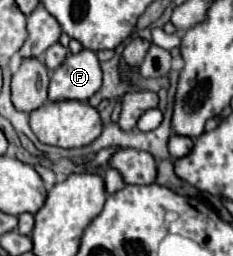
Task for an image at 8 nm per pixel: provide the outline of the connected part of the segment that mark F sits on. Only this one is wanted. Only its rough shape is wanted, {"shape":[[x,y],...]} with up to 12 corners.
{"shape":[[93,50],[69,54],[53,72],[49,100],[87,102],[101,88]]}

